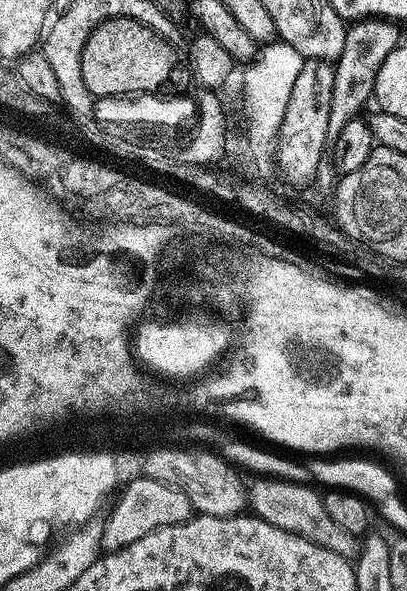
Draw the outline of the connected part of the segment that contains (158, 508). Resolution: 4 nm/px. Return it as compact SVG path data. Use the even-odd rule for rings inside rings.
M138 478L127 483L121 490L124 491L121 492L120 499L112 510L112 516L104 528L104 534L102 530L100 539L105 551L119 550L121 546L130 544L158 528L189 522L194 517L190 496L186 496L186 492L182 492L168 482Z

